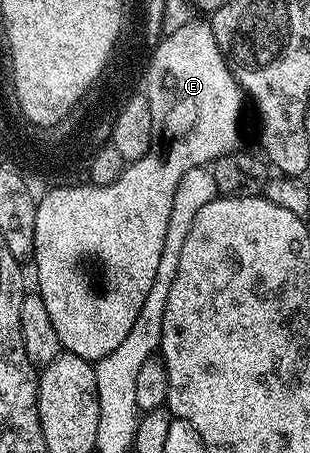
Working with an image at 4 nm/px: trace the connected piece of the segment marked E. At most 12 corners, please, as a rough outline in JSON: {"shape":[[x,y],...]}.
{"shape":[[210,24],[145,69],[163,150],[37,205],[66,352],[122,343],[185,171],[236,152],[245,93]]}

